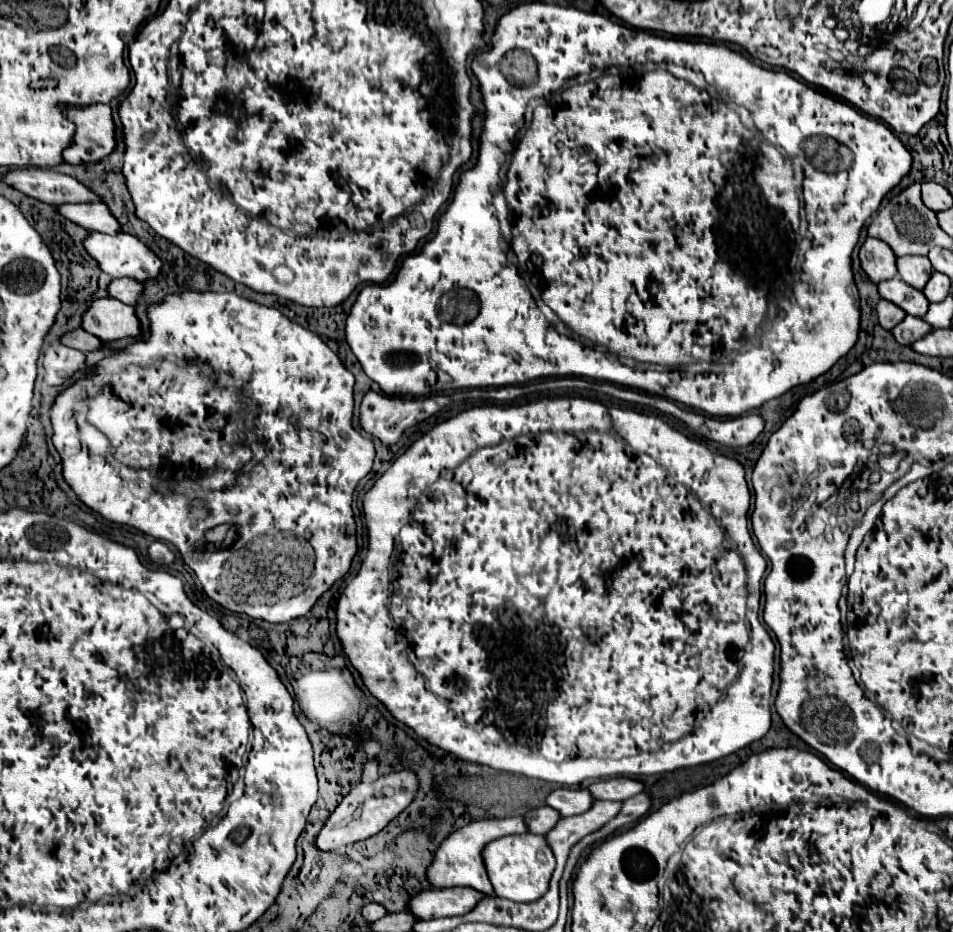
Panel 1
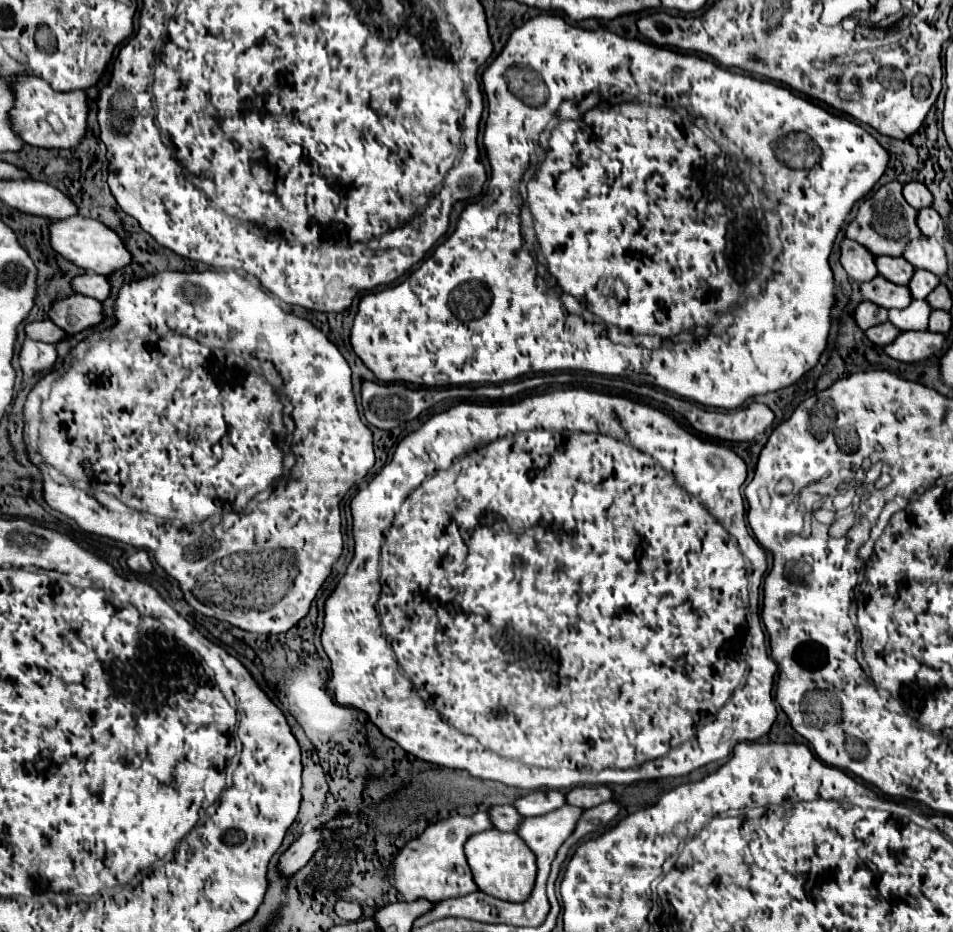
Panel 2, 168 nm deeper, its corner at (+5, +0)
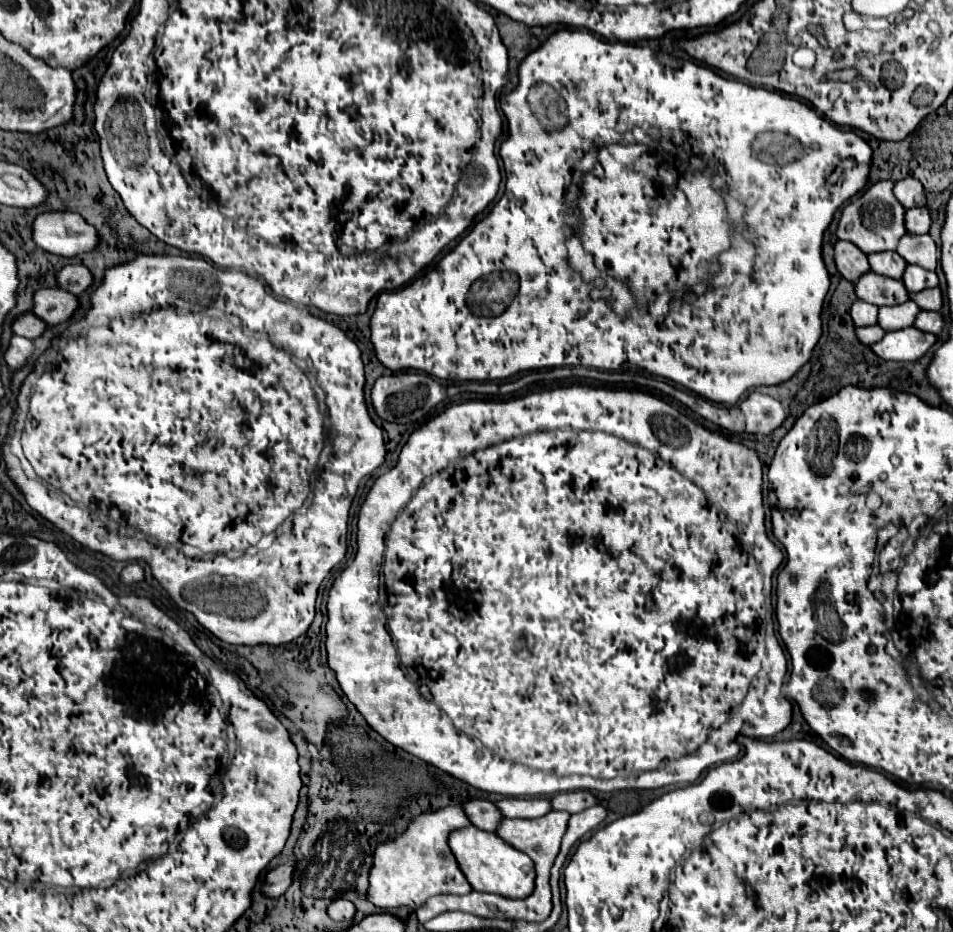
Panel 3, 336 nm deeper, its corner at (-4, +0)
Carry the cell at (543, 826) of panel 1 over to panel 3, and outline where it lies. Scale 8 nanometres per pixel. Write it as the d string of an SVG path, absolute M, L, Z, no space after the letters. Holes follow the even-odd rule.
M471 800L463 806L467 816L471 818L473 826L495 832L499 828L499 822L503 820L503 814L499 814L499 808L489 800Z

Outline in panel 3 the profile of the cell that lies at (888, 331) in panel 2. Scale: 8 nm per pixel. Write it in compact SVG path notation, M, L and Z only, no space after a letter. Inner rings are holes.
M867 326L867 328L857 328L857 338L863 344L875 344L879 338L883 338L887 332L881 326Z

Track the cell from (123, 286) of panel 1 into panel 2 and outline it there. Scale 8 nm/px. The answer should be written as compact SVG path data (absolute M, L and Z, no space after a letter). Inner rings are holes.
M84 272L72 278L72 290L96 300L104 300L110 294L110 284L106 282L106 276L94 274L94 272Z

